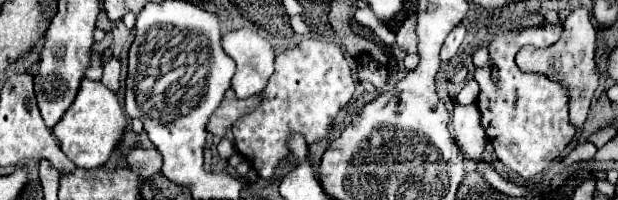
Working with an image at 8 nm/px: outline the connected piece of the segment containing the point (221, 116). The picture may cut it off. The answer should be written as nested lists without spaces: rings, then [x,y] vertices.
[[[228,89],[226,95],[224,95],[224,101],[216,109],[216,113],[208,119],[206,131],[212,133],[212,135],[224,135],[226,129],[232,127],[232,123],[238,117],[254,111],[256,105],[258,105],[258,101],[260,101],[260,95],[254,95],[250,99],[238,99],[236,93],[232,89]]]

